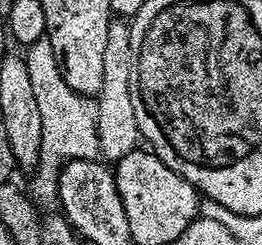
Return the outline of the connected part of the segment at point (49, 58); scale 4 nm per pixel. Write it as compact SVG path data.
M48 38L28 49L27 70L31 70L35 99L39 101L39 111L43 113L43 154L41 165L35 169L34 176L37 177L33 180L32 195L42 205L56 205L61 191L61 173L82 160L97 160L101 156L97 106L90 97L81 96L67 86Z

